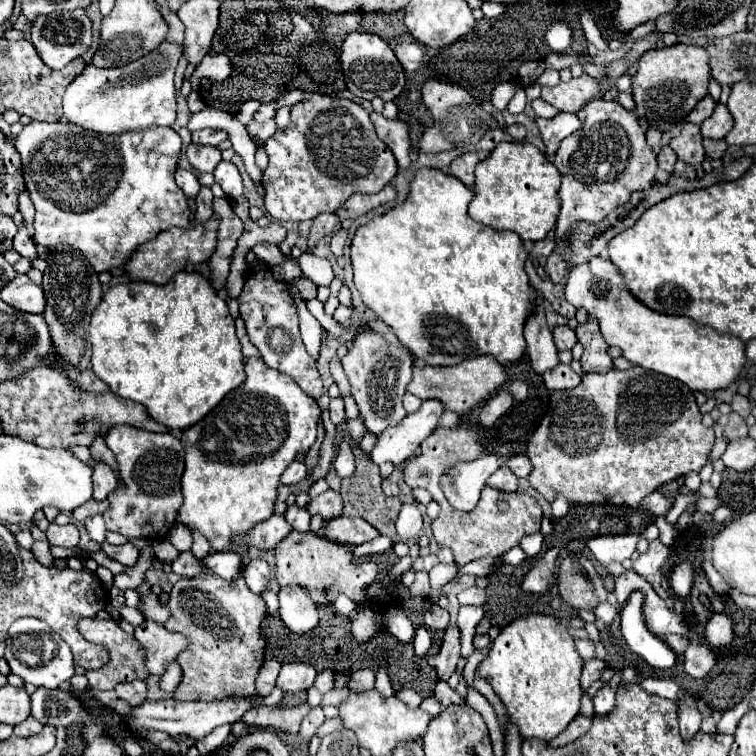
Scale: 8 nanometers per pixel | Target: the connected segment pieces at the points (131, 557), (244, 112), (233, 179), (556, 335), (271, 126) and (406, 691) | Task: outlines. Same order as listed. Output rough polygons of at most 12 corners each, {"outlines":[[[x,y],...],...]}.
{"outlines":[[[101,543],[107,557],[135,565],[139,549],[133,543],[125,545]],[[244,103],[236,116],[244,125],[253,119],[261,103]],[[221,161],[213,171],[229,199],[243,191],[241,175],[233,163]],[[569,325],[553,327],[555,347],[573,349],[575,331]],[[257,123],[247,125],[247,133],[265,141],[275,133],[275,123]],[[404,687],[396,693],[410,709],[420,707],[423,697]]]}

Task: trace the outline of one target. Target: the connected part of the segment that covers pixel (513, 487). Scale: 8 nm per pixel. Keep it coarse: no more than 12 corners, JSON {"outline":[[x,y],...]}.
{"outline":[[507,465],[489,477],[487,485],[517,491],[519,479]]}

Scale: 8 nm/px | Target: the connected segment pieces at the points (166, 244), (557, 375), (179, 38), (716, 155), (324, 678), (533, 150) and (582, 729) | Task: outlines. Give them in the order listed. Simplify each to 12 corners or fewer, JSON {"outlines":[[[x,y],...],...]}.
{"outlines":[[[219,217],[171,227],[125,263],[131,279],[167,283],[209,261]],[[569,365],[543,373],[549,391],[577,387],[581,377]],[[161,7],[169,23],[167,41],[183,49],[183,23],[169,7]],[[703,139],[709,159],[721,159],[727,149],[725,139]],[[323,671],[315,679],[319,691],[331,691],[335,687],[335,675]],[[531,143],[475,167],[473,221],[543,239],[561,175]],[[577,715],[563,731],[563,735],[555,737],[549,745],[559,747],[567,745],[581,735],[585,735],[593,717]]]}

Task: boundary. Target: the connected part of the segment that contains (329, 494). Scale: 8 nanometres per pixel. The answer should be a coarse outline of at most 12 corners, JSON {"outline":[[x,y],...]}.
{"outline":[[333,489],[321,493],[309,505],[311,515],[339,517],[341,495]]}

